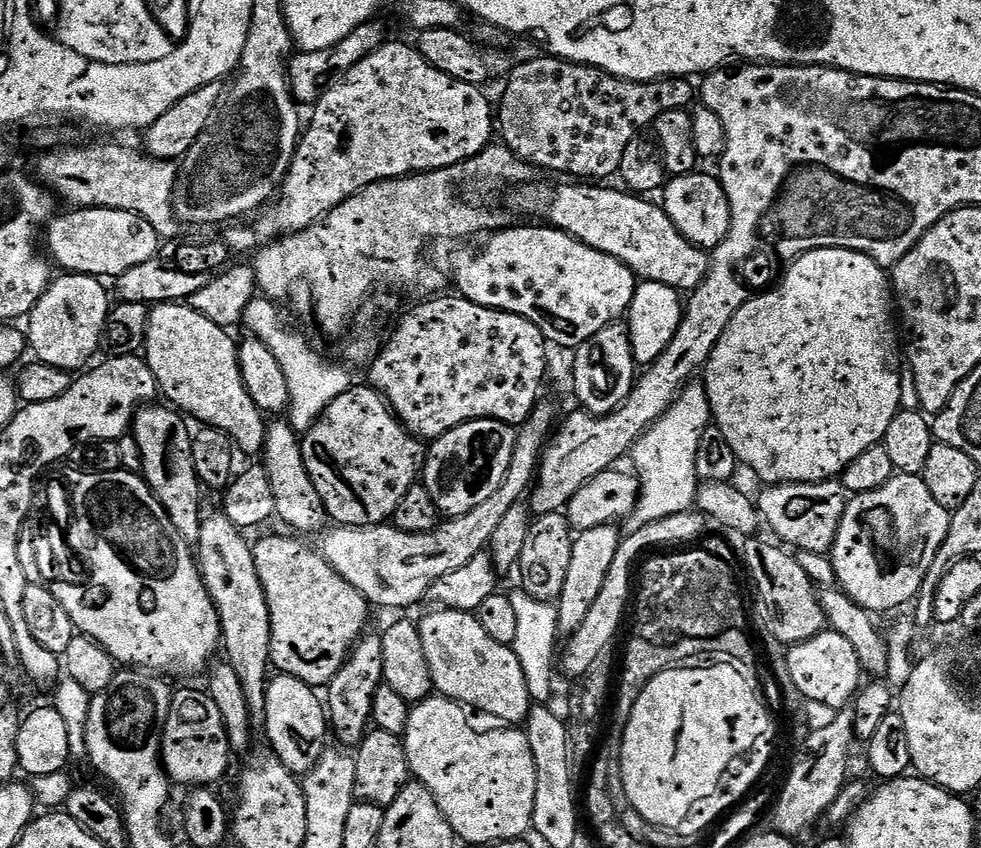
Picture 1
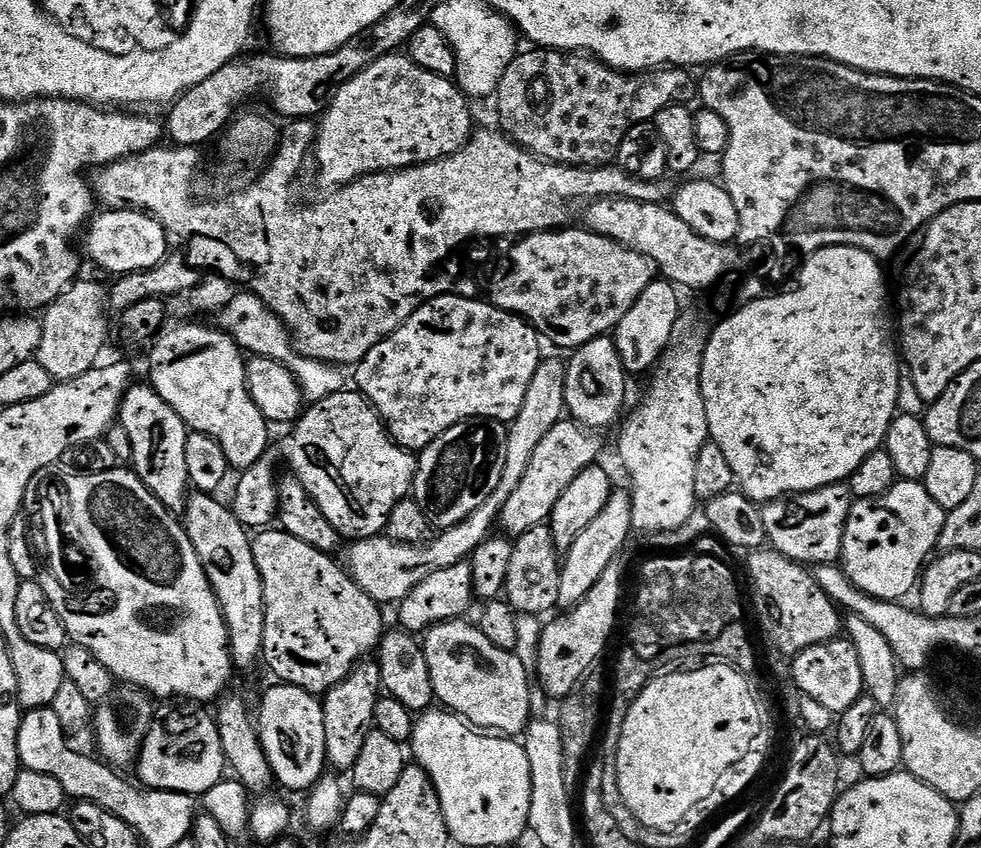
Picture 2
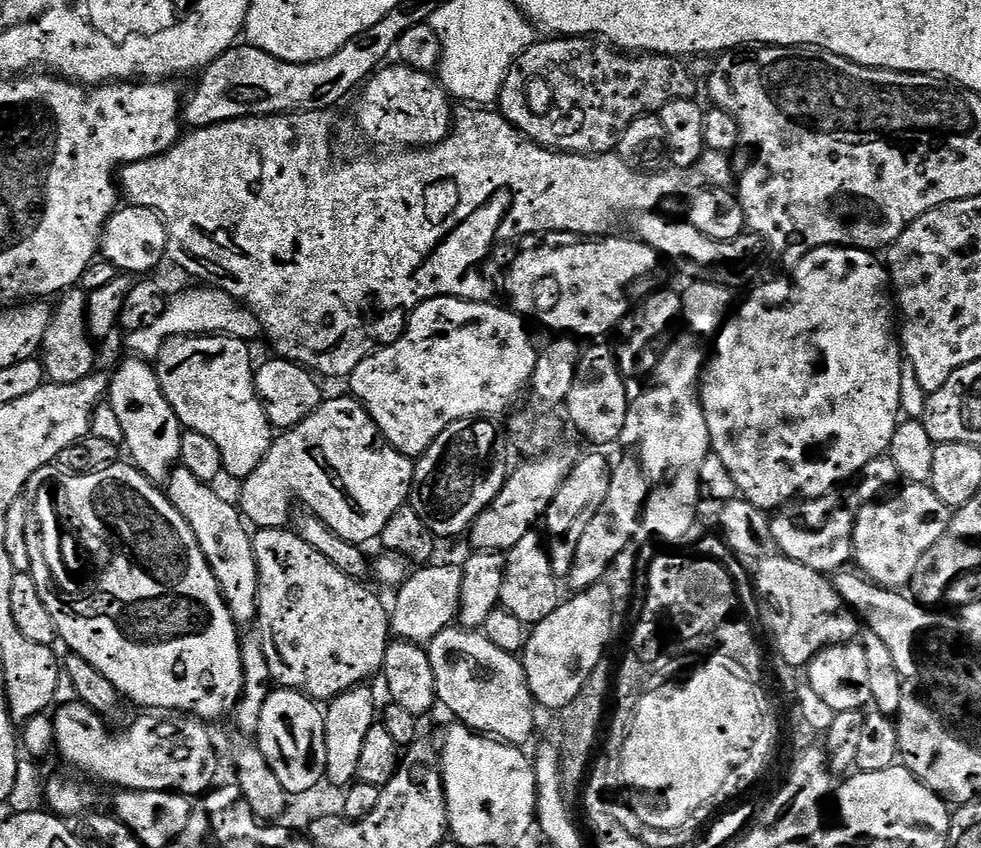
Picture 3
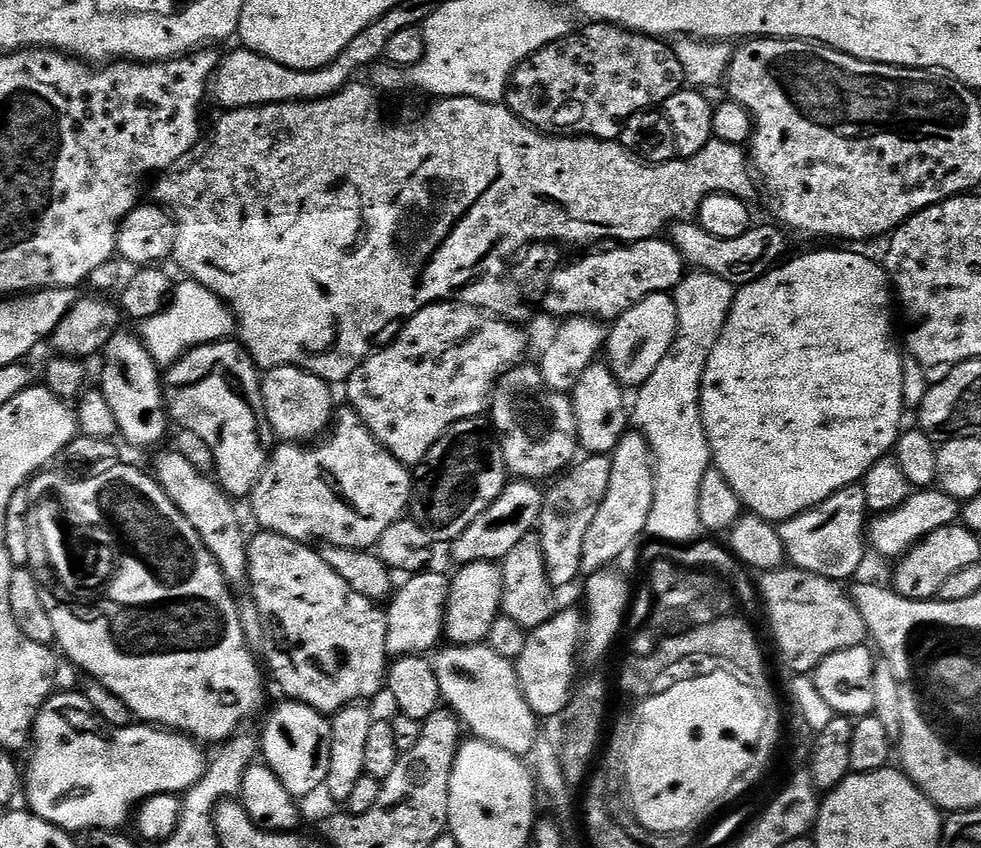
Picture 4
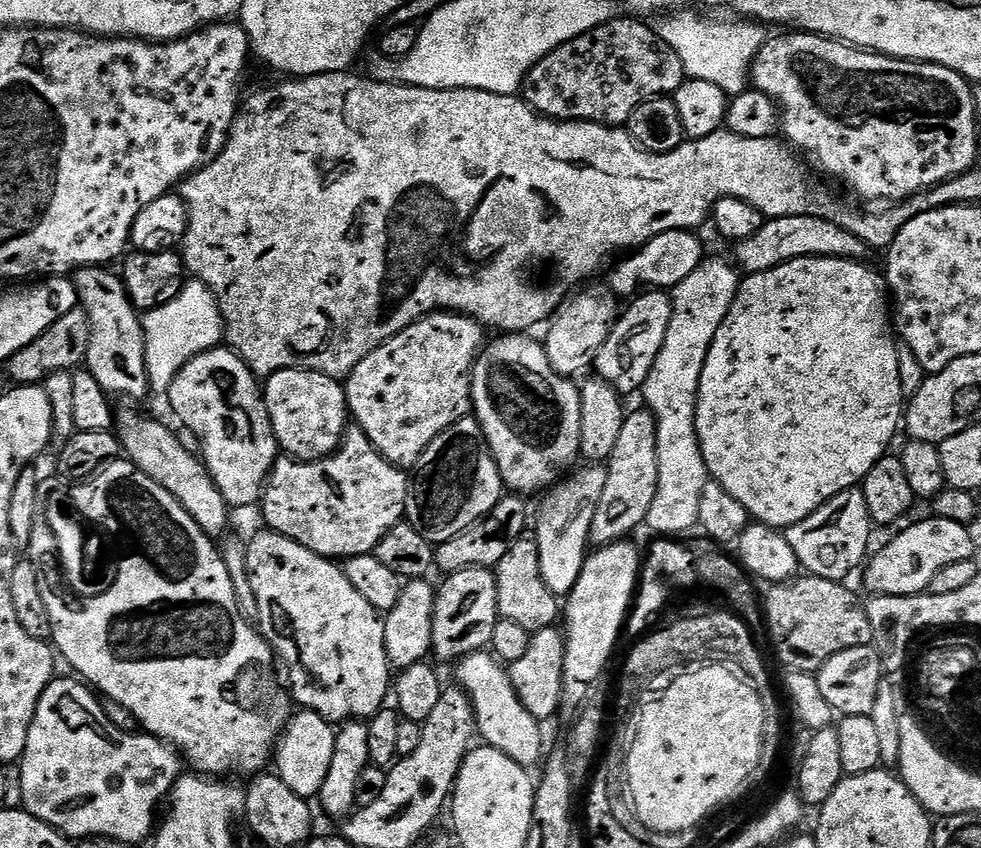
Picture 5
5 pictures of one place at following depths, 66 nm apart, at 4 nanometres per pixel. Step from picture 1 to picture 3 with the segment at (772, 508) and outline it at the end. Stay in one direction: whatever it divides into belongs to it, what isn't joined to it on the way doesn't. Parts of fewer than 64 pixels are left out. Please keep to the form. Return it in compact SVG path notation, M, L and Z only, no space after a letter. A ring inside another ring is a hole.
M833 490L813 500L797 500L784 505L771 517L774 542L779 555L788 556L810 570L835 574L853 563L852 539L858 500L848 490Z

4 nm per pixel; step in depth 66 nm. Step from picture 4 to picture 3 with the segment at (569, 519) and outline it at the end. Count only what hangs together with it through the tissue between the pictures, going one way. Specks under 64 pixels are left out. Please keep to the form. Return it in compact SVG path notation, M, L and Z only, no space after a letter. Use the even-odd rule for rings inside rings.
M592 450L589 456L581 455L577 459L574 470L570 470L566 482L562 482L558 494L554 494L554 502L550 502L548 507L546 543L557 578L566 578L570 574L572 559L578 550L578 542L586 526L590 526L594 514L598 514L602 502L606 502L606 490L610 490L612 464L600 452L603 451Z

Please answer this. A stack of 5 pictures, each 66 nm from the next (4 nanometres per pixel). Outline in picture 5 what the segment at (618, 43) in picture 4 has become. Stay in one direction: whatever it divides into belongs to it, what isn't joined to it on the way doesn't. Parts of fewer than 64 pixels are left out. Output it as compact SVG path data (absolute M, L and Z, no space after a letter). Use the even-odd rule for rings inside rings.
M613 18L602 26L558 46L542 62L538 62L530 70L524 80L522 98L535 112L549 116L552 120L585 120L595 124L609 126L627 125L630 114L642 106L642 102L650 102L659 96L671 97L684 84L686 79L682 58L674 54L666 42L650 23L643 24L643 19L619 20Z

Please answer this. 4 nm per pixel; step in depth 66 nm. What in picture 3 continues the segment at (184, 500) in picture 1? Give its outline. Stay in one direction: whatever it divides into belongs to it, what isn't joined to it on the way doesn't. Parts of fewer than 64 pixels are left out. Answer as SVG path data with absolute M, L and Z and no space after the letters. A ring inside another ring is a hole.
M132 358L136 360L124 360L116 368L116 373L111 373L108 381L107 403L112 405L118 422L122 425L124 435L123 447L128 448L131 463L137 468L147 480L160 486L172 475L172 469L180 464L180 447L184 432L180 419L174 414L170 402L166 402L166 394L162 394L160 380L156 377L156 369L147 359Z

